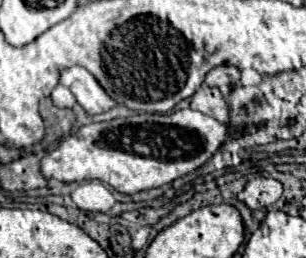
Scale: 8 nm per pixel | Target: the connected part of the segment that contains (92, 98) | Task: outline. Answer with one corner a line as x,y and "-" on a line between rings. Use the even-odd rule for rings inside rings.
73,66
73,68
63,70
61,84
71,88
77,102
81,104
81,108
87,114
101,114
101,112
107,112
113,106
117,106
117,102
95,80
95,76
81,66

